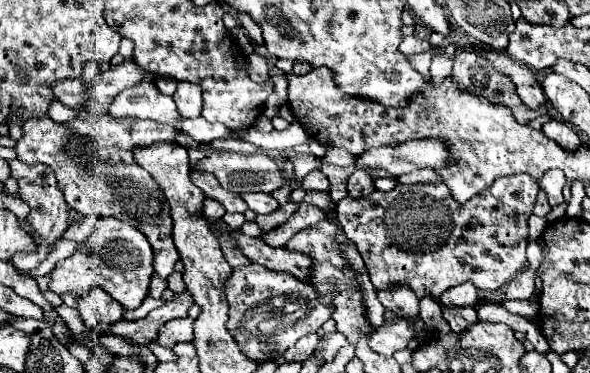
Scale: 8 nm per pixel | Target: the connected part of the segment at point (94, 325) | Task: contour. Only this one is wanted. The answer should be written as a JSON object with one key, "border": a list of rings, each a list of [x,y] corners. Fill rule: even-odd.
{"border":[[[93,287],[89,293],[81,295],[77,299],[77,309],[83,323],[95,333],[103,333],[123,319],[123,307],[103,287]]]}

